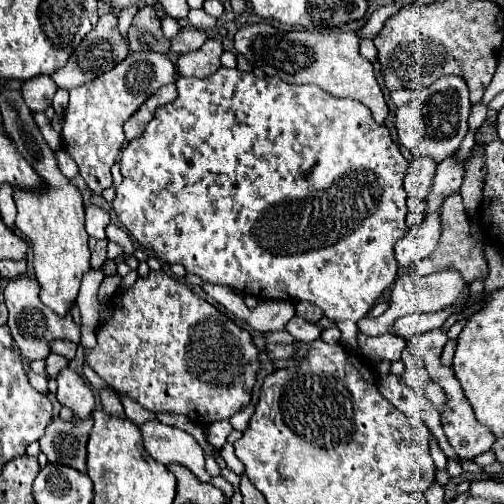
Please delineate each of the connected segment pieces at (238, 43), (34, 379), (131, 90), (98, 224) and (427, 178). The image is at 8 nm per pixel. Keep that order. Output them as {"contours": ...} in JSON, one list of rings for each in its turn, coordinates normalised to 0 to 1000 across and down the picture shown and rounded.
{"contours":[[[[532,44],[484,48],[464,67],[468,99],[500,123],[500,131],[520,135],[532,151],[548,151],[571,167],[627,167],[639,179],[663,187],[667,194],[698,194],[718,202],[738,218],[738,230],[750,246],[762,246],[774,218],[758,175],[746,159],[742,131],[718,115],[710,99],[714,75],[706,63],[587,63],[587,60],[552,60]]],[[[56,734],[56,750],[60,750],[63,770],[71,770],[71,774],[75,774],[75,778],[83,778],[83,782],[95,782],[95,754],[91,754],[87,746],[67,742],[63,734]]],[[[258,103],[226,139],[139,179],[139,206],[127,222],[123,282],[147,313],[163,353],[183,381],[202,385],[222,369],[218,333],[246,290],[242,246],[321,171],[349,163],[349,135],[333,111],[313,103]]],[[[175,409],[171,413],[171,460],[175,464],[194,464],[194,472],[210,472],[206,468],[206,452],[218,444],[218,429],[206,413],[194,409]]],[[[825,313],[806,345],[806,381],[810,389],[825,389],[845,397],[857,377],[857,357],[865,345],[865,321],[857,313]]]]}

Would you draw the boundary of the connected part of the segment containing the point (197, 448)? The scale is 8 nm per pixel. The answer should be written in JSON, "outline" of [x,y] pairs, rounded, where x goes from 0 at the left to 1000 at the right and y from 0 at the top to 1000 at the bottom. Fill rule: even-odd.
{"outline":[[[313,833],[282,841],[278,853],[286,865],[286,889],[306,913],[321,921],[353,917],[373,933],[381,933],[389,948],[401,948],[401,956],[437,968],[452,988],[460,984],[464,964],[456,964],[456,956],[448,956],[440,944],[413,940],[405,921],[405,893],[381,861],[345,845],[329,845]]]}

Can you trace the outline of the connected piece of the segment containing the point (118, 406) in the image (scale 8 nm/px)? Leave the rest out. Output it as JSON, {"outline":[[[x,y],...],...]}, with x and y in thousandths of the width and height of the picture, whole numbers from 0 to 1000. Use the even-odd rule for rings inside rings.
{"outline":[[[210,766],[210,770],[198,770],[198,794],[202,794],[202,806],[214,821],[226,821],[234,829],[246,829],[246,806],[238,798],[238,786],[226,782],[226,770]]]}

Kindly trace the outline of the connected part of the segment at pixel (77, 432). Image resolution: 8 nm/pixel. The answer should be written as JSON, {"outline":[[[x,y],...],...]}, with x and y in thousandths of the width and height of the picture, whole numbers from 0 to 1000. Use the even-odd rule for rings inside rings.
{"outline":[[[183,825],[147,833],[103,829],[99,845],[91,845],[87,865],[79,869],[79,885],[83,897],[91,897],[95,917],[147,925],[151,933],[171,937],[171,881],[183,841]]]}

